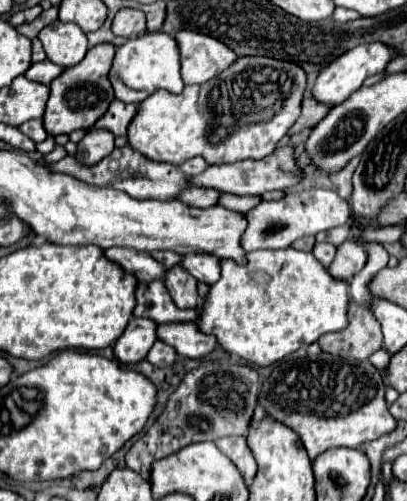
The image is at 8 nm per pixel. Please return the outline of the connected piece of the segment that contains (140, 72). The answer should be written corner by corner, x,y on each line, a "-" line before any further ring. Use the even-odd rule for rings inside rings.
146,32
138,38
124,42
120,48
116,48
116,56
108,80
114,88
116,100
132,102
132,104
140,104
160,88
176,94
182,92
184,82
180,78
180,54
176,40
164,32

